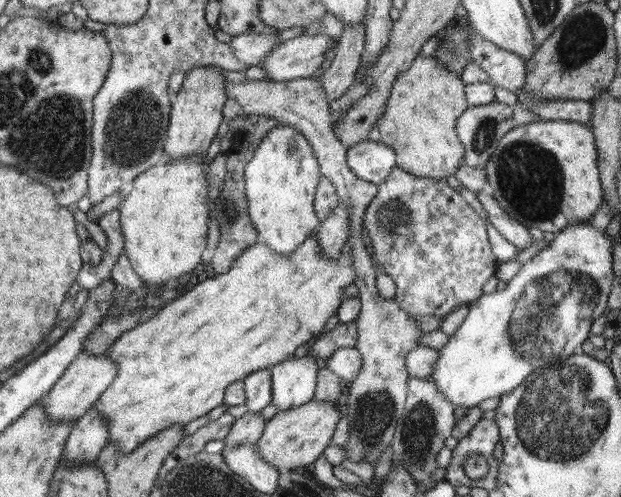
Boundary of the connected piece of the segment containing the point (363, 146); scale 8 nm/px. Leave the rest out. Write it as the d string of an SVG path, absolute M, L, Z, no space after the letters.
M375 140L362 141L347 149L349 170L360 179L378 185L382 183L396 166L396 153Z

